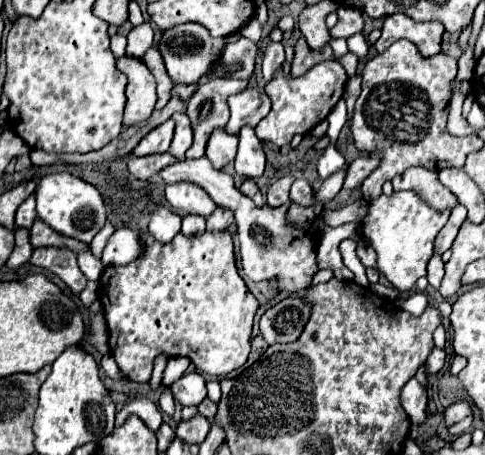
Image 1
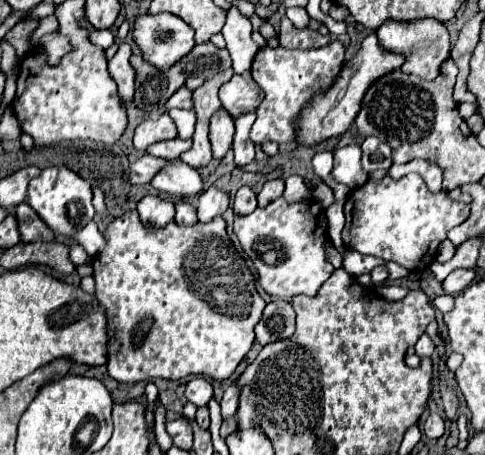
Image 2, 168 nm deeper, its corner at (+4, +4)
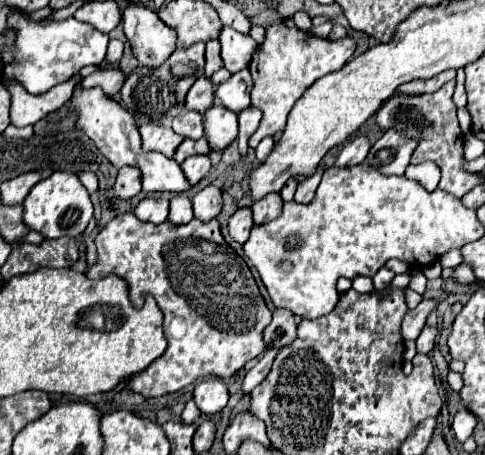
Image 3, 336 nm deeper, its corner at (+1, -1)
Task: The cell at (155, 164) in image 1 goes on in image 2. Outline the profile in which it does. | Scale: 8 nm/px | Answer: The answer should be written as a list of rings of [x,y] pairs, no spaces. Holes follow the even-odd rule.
[[[173,138],[173,140],[165,140],[165,142],[157,142],[153,146],[149,146],[145,152],[153,154],[153,156],[161,156],[161,158],[179,158],[185,150],[191,148],[191,140],[181,140],[181,138]]]

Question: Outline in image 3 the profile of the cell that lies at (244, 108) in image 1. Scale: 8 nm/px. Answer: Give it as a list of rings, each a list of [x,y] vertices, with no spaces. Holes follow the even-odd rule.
[[[244,69],[232,73],[228,81],[220,83],[220,87],[216,89],[216,99],[230,111],[240,113],[250,105],[250,91],[252,91],[252,77],[250,71]]]

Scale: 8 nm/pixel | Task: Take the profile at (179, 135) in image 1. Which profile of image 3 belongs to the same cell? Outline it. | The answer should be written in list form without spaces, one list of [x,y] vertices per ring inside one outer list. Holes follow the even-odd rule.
[[[184,111],[172,121],[172,129],[182,137],[200,139],[204,135],[204,131],[202,131],[202,115],[196,113],[196,111]]]

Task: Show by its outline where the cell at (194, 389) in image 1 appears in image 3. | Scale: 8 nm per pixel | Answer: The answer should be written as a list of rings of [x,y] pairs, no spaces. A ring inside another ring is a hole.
[[[206,379],[194,387],[194,401],[206,415],[222,411],[228,403],[228,389],[222,379]]]

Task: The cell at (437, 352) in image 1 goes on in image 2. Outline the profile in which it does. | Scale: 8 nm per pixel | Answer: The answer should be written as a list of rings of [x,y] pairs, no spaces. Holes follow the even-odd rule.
[[[423,334],[423,336],[419,338],[419,342],[415,344],[415,352],[417,352],[419,358],[431,358],[431,356],[433,356],[435,344],[431,342],[431,338],[429,338],[427,334]]]

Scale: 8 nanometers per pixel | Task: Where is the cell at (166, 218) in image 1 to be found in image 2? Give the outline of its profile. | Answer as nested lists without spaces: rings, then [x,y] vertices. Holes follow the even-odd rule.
[[[145,196],[139,202],[137,210],[139,210],[141,222],[145,222],[151,228],[161,228],[161,226],[165,226],[165,224],[175,220],[173,202],[169,202],[165,198],[159,198],[159,196]]]

